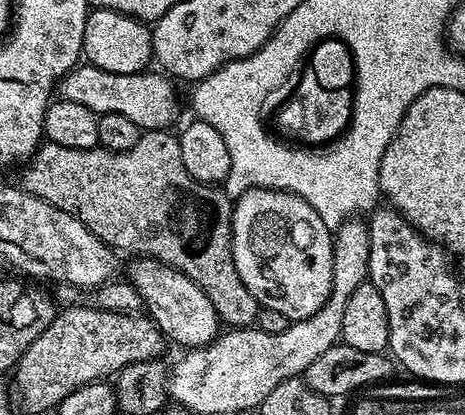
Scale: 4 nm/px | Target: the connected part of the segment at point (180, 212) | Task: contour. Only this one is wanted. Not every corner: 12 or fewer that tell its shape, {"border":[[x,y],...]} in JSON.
{"border":[[178,135],[127,151],[43,142],[21,186],[119,252],[160,259],[227,328],[236,273],[232,200]]}

